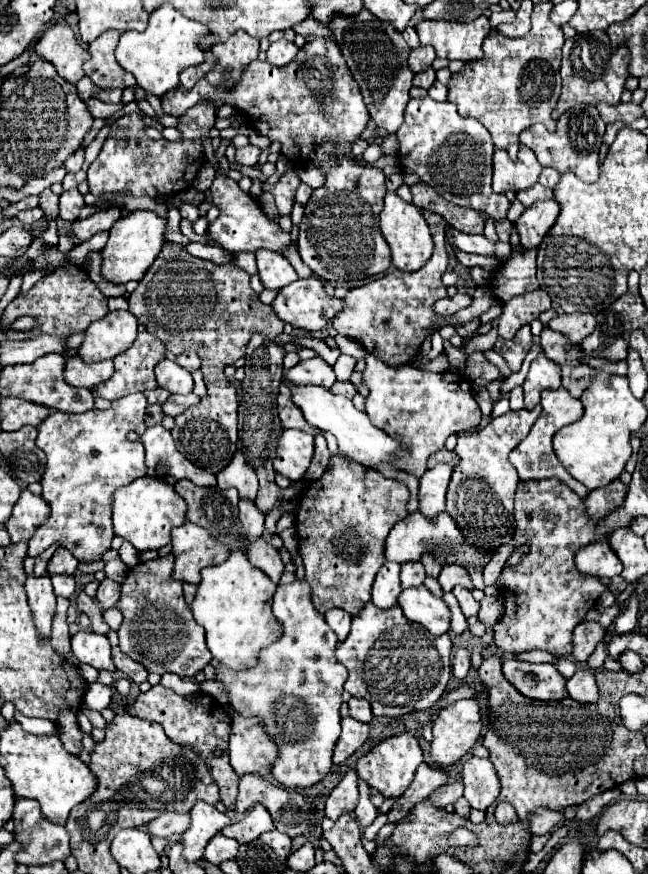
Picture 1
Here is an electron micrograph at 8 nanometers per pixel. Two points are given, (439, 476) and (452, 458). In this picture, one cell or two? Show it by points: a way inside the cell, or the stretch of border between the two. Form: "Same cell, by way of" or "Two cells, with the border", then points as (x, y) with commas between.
Two cells, with the border (427, 469), (433, 469), (435, 466), (438, 466), (439, 464), (448, 464), (454, 468)

